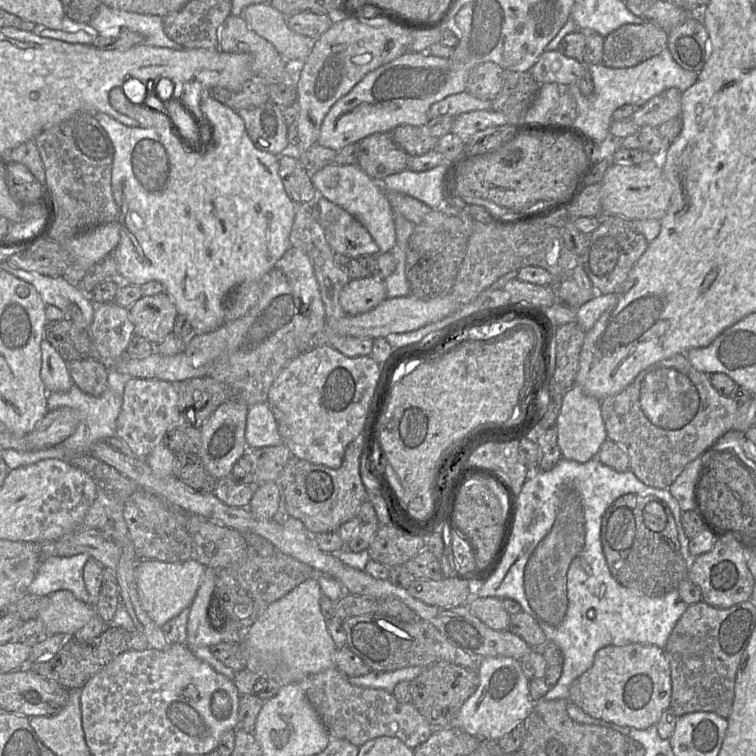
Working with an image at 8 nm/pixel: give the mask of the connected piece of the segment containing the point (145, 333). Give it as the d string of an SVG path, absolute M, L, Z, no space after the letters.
M162 292L141 297L130 306L129 315L135 326L134 334L147 339L154 345L158 345L173 331L178 312L173 299L166 292Z

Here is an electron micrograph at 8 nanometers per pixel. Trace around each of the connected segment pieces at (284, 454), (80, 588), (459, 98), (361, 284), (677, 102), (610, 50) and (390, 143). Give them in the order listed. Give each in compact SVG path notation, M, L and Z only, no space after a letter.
M283 443L276 446L248 449L244 455L251 462L254 470L254 482L248 485L254 486L274 482L288 460L294 456Z
M86 553L44 559L28 587L28 594L47 596L59 590L68 590L79 600L90 603L83 580L83 567L89 559Z
M463 91L458 94L449 95L443 100L431 105L429 109L429 118L435 118L443 115L452 117L475 110L490 110L492 108L491 100L483 100Z
M371 275L350 279L340 292L339 303L347 315L358 315L373 309L386 298L384 281Z
M670 88L652 97L630 117L639 127L659 127L666 121L679 117L681 112L682 92Z
M651 22L624 24L604 38L601 64L611 68L635 66L667 47L668 33Z
M374 133L359 143L357 165L378 183L408 166L409 155L394 141L391 133Z

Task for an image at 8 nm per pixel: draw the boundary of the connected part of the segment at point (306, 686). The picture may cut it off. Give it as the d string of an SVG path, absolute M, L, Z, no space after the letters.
M336 668L309 675L293 683L298 683L305 692L330 737L346 740L358 747L374 738L387 736L396 737L407 747L415 749L434 730L412 703L400 703L392 693L383 689L354 686Z

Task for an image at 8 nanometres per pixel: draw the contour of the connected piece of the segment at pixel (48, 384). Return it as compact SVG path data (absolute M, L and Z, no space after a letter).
M46 338L41 341L41 379L48 392L66 392L74 382L68 363L60 356Z

